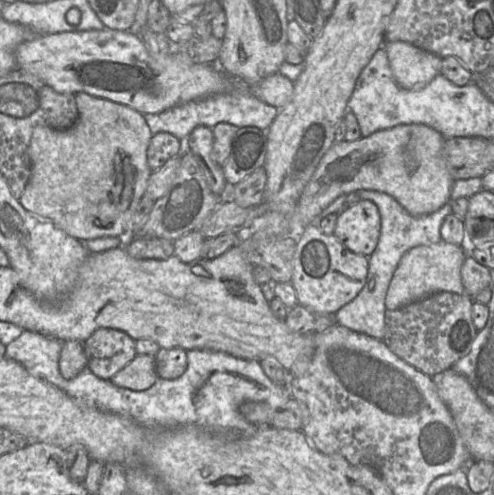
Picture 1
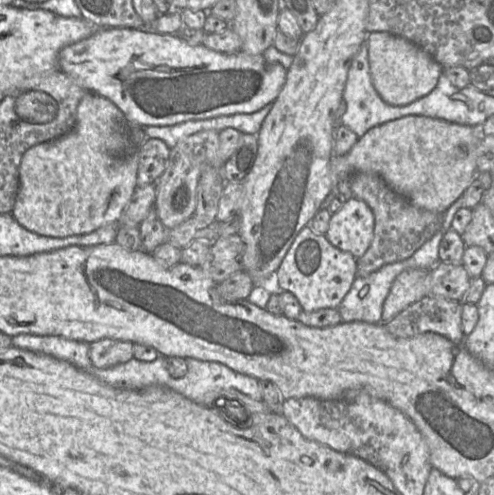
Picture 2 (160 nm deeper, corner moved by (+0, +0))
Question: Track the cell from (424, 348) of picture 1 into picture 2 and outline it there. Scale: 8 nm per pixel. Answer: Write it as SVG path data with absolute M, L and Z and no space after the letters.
M427 295L384 325L395 337L411 338L432 332L456 344L463 344L466 336L462 330L462 305L463 301Z

